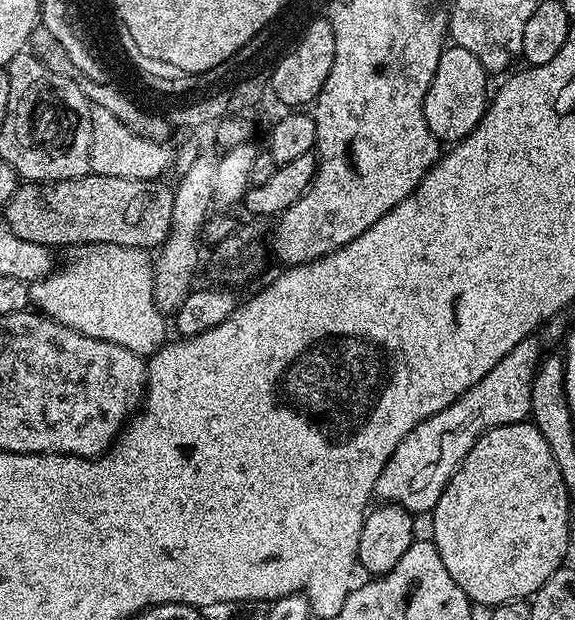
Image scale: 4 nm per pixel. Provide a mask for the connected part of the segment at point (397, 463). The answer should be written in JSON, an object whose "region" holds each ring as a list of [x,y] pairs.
{"region":[[[532,334],[522,339],[520,345],[516,345],[504,361],[499,361],[492,370],[484,373],[472,389],[452,401],[448,409],[440,409],[440,413],[420,421],[420,425],[400,441],[396,453],[388,457],[388,465],[384,465],[384,469],[380,469],[380,477],[376,477],[374,495],[380,497],[382,503],[395,503],[411,513],[433,512],[447,481],[483,433],[500,425],[525,423],[531,418],[532,381],[538,364],[544,358],[538,338],[537,334]]]}

